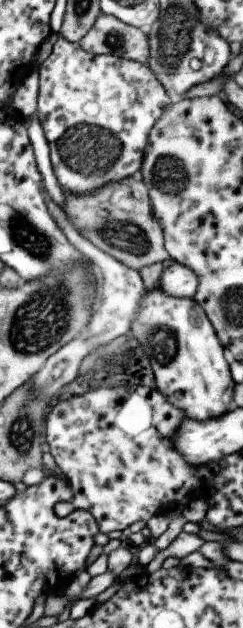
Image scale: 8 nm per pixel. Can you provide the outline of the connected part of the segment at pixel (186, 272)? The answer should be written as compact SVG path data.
M175 261L167 269L156 269L152 274L164 294L176 298L192 298L198 284L195 272Z

